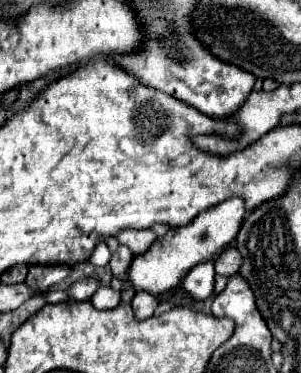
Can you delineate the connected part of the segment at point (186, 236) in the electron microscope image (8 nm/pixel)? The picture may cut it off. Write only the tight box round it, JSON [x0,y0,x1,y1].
[129,197,245,295]

